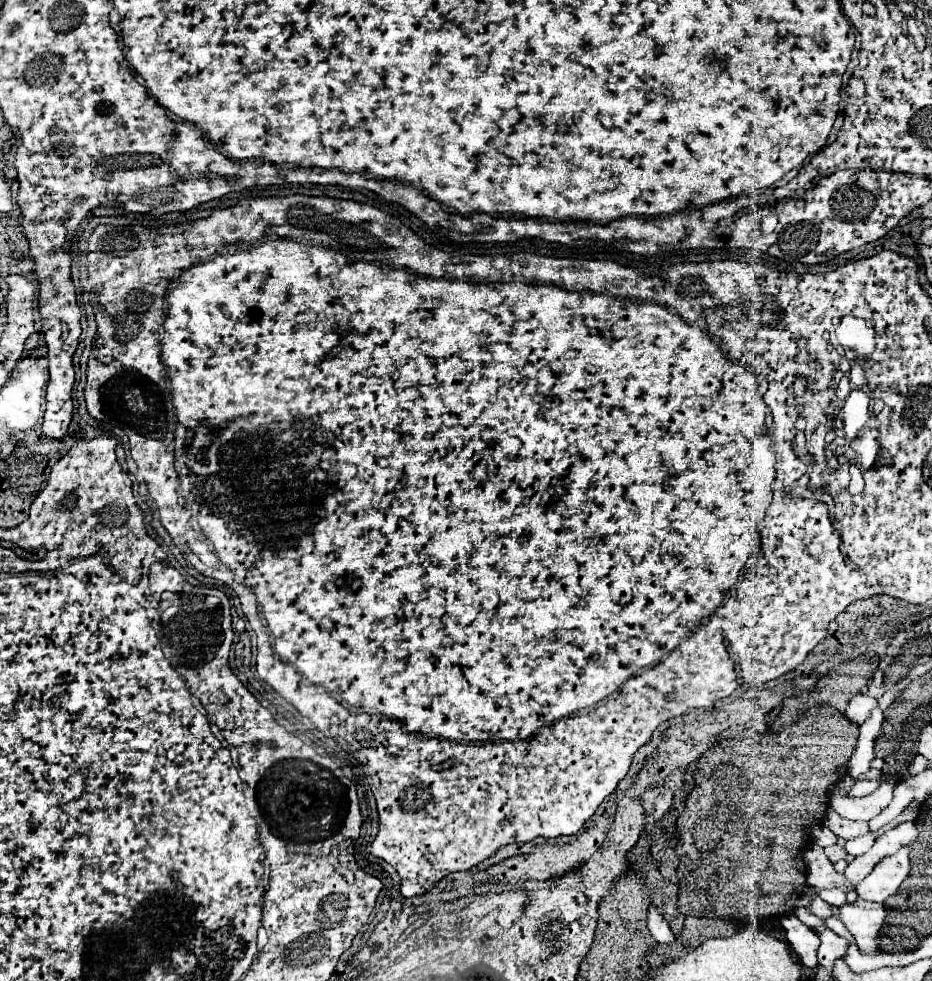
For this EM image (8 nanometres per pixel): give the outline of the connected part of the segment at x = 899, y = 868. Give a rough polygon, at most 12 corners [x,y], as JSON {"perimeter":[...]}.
{"perimeter":[[909,848],[883,858],[857,884],[863,900],[883,904],[909,876]]}

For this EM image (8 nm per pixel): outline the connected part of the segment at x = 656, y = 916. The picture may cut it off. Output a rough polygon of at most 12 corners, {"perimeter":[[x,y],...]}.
{"perimeter":[[651,906],[647,928],[659,944],[675,942],[667,920]]}

